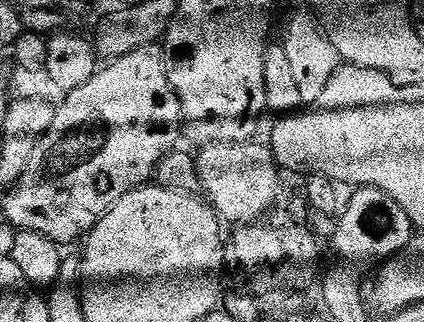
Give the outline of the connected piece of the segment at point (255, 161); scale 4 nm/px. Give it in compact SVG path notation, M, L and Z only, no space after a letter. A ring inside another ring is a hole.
M211 143L197 151L195 164L202 190L207 190L206 198L220 220L228 224L254 223L264 218L265 212L276 202L281 168L268 144L266 147L263 143Z

